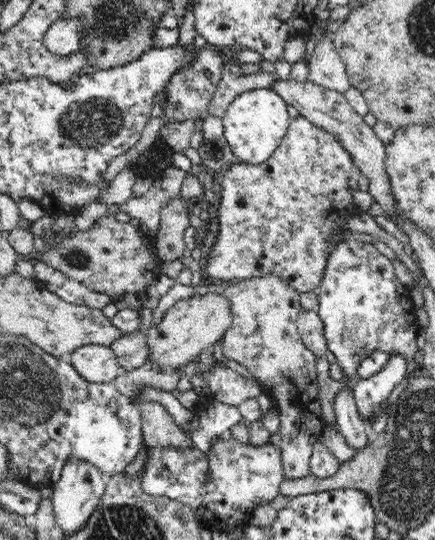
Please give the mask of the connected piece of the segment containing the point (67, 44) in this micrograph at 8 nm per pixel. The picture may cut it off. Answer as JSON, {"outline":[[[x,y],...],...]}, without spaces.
{"outline":[[[80,18],[59,19],[46,31],[43,44],[51,54],[68,58],[81,50],[81,32],[84,26]]]}

